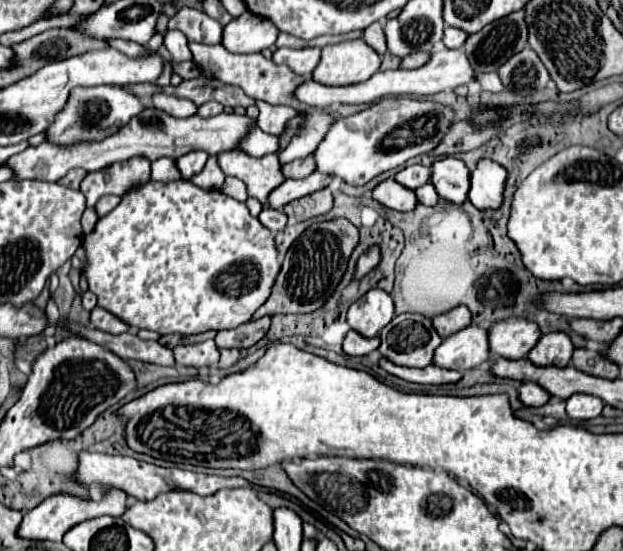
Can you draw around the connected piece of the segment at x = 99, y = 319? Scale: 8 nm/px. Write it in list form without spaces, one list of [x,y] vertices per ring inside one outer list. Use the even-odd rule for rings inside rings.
[[[95,307],[91,311],[91,327],[101,329],[101,331],[107,331],[107,333],[115,333],[115,335],[117,333],[123,333],[123,331],[129,331],[129,327],[121,319],[117,319],[115,315],[107,313],[101,307]]]

